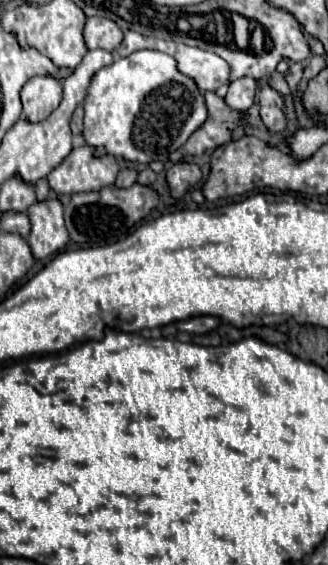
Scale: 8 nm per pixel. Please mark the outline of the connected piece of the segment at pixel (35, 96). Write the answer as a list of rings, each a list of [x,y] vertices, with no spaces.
[[[32,76],[22,86],[22,104],[26,120],[44,120],[62,100],[62,82],[54,76]]]

